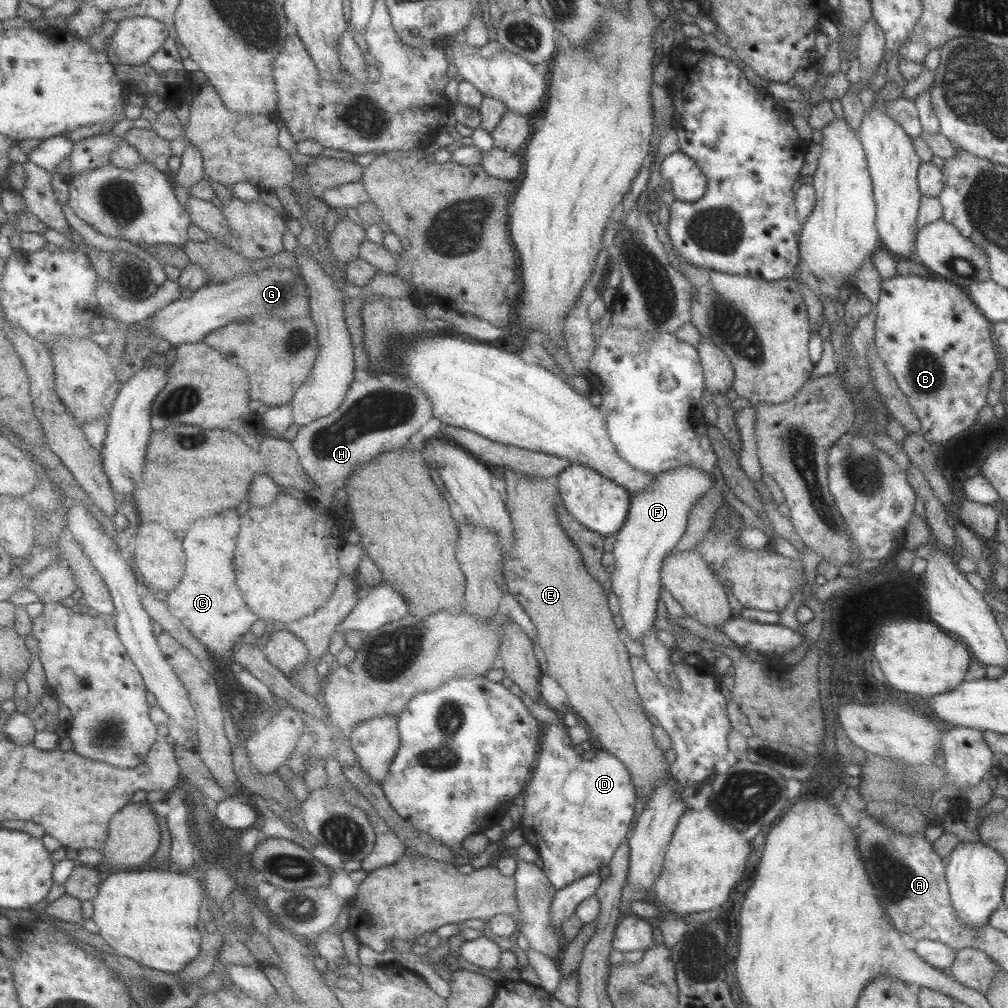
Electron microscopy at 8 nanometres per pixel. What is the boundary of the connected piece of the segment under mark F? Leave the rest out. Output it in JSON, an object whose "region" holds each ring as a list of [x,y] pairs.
{"region":[[[680,466],[661,471],[645,490],[630,495],[628,515],[616,532],[616,541],[611,552],[616,566],[610,573],[610,583],[620,606],[618,615],[621,617],[622,629],[634,642],[641,642],[647,632],[654,630],[656,602],[661,590],[659,571],[662,560],[675,548],[685,532],[687,513],[712,485],[712,477],[701,472],[700,468]]]}

